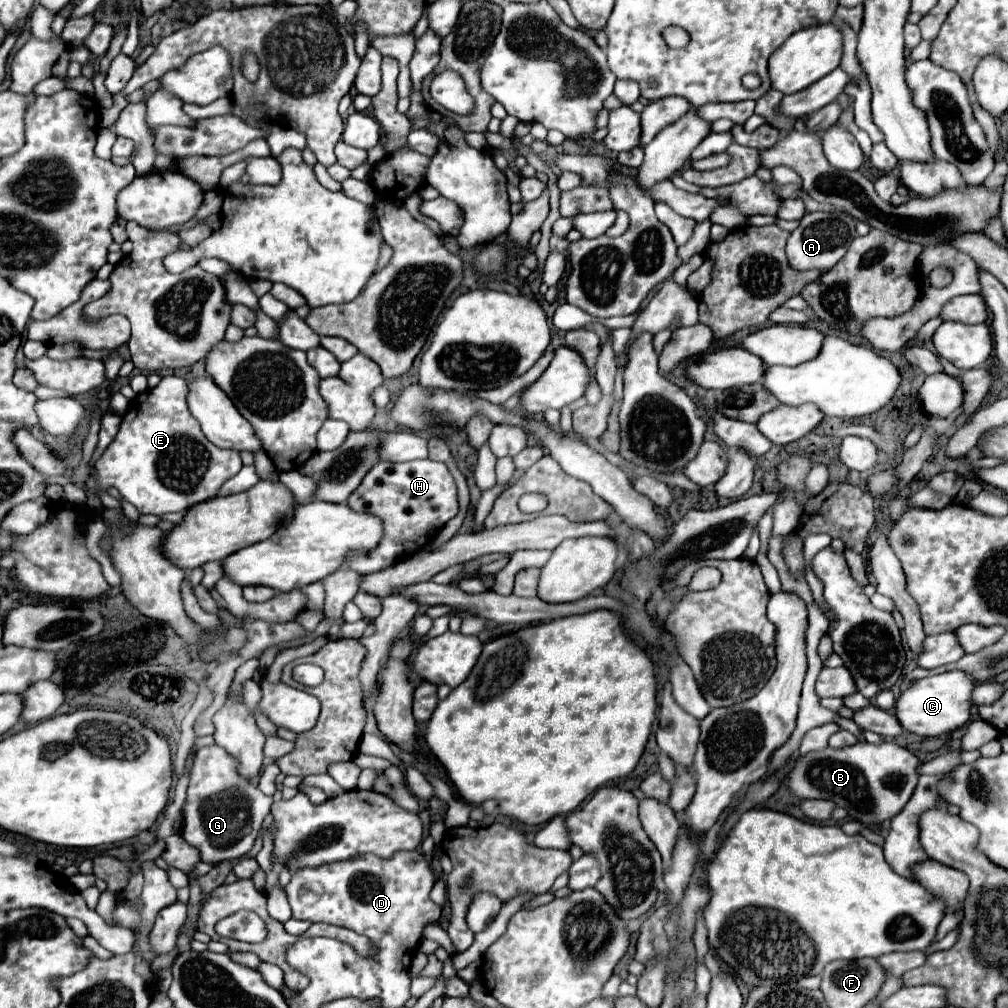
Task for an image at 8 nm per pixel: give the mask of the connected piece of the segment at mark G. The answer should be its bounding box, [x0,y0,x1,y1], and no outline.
[182,746,272,864]

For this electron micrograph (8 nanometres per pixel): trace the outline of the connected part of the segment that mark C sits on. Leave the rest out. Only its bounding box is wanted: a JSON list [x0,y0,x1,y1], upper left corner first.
[896,670,976,736]

